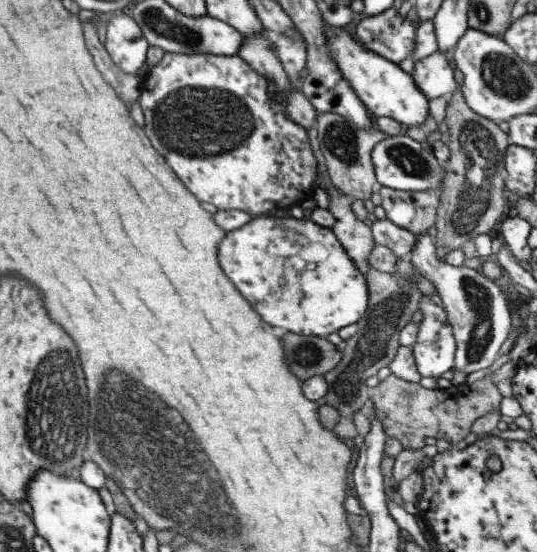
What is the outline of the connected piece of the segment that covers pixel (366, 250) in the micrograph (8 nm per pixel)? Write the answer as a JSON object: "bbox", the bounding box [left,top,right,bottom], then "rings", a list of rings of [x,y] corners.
{"bbox":[324,183,375,267],"rings":[[[331,183],[324,191],[329,201],[327,210],[334,217],[334,225],[329,230],[340,242],[350,261],[360,267],[375,246],[371,229],[354,216],[350,209],[352,199],[342,190]]]}

